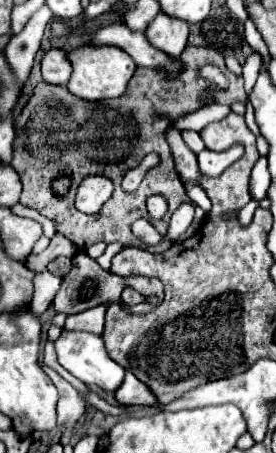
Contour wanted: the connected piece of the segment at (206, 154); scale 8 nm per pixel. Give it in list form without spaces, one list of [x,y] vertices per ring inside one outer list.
[[[235,143],[225,151],[209,151],[203,149],[197,157],[199,157],[199,169],[203,175],[209,177],[217,177],[219,173],[223,173],[231,163],[235,163],[239,157],[243,155],[243,145]]]

